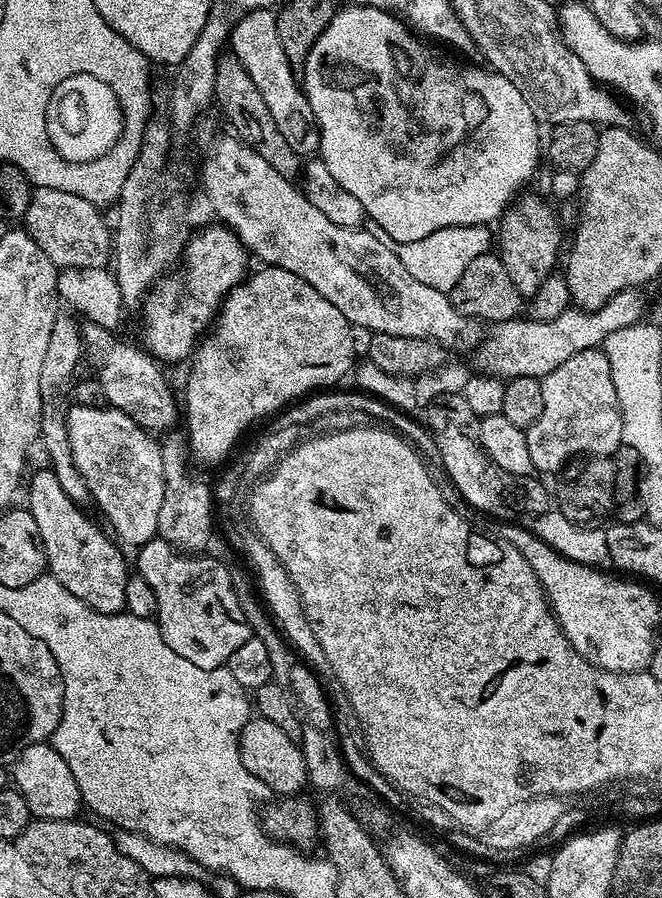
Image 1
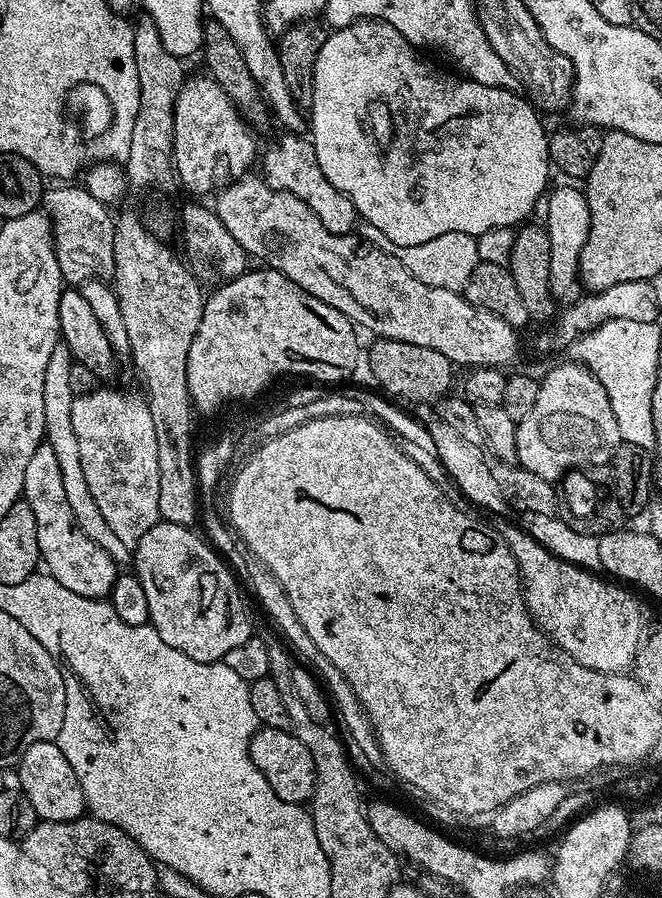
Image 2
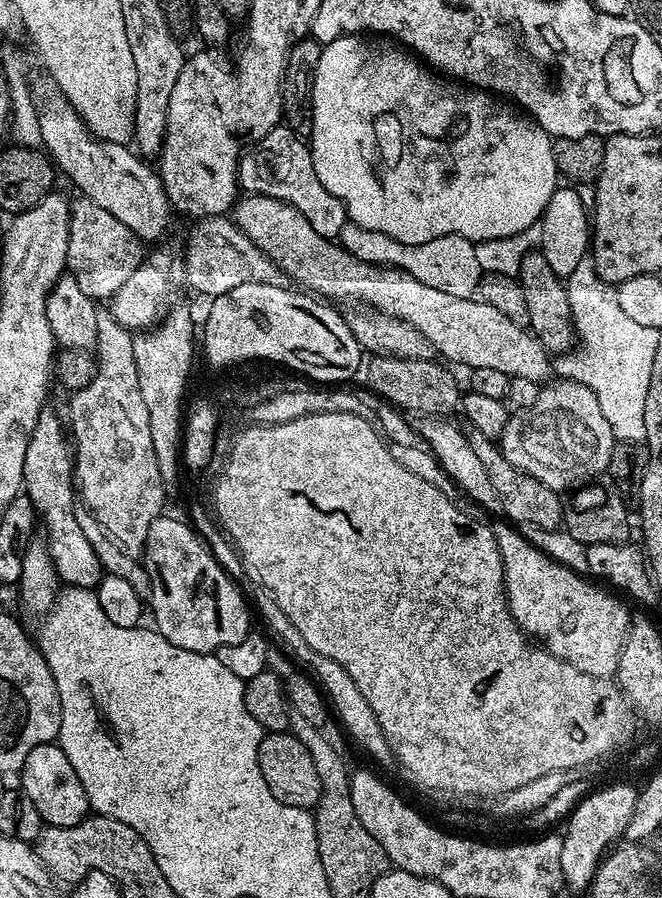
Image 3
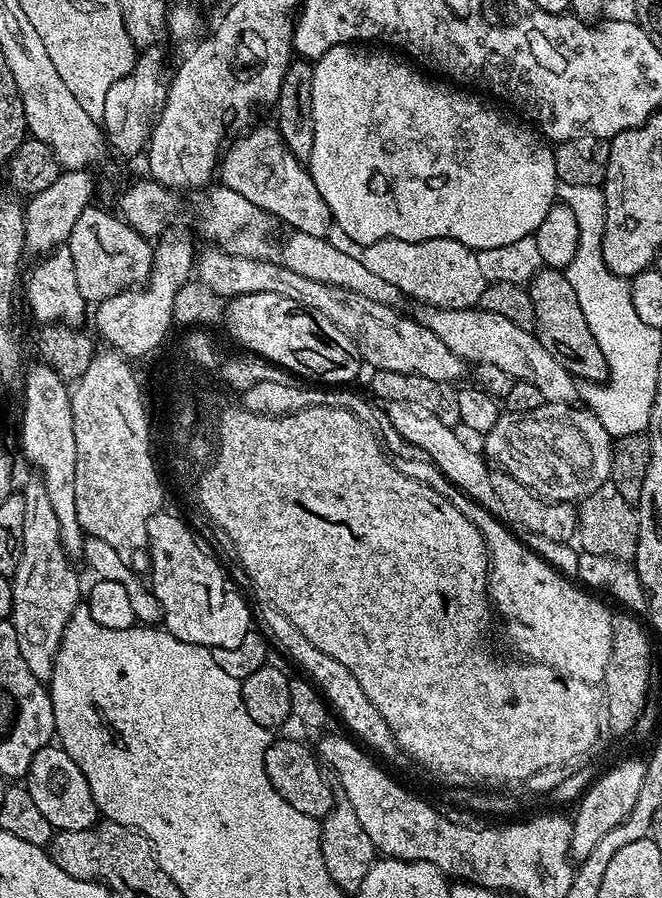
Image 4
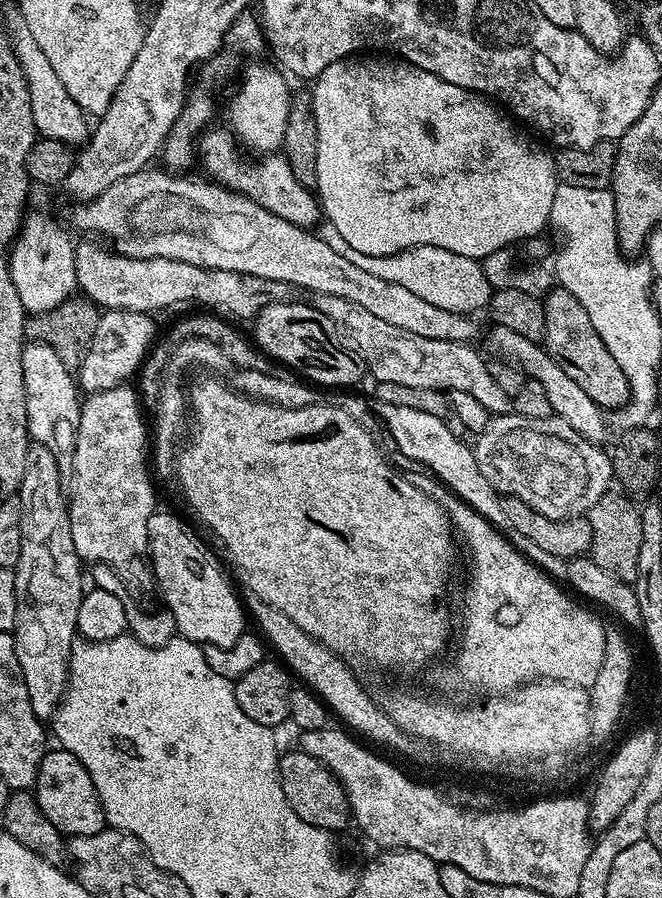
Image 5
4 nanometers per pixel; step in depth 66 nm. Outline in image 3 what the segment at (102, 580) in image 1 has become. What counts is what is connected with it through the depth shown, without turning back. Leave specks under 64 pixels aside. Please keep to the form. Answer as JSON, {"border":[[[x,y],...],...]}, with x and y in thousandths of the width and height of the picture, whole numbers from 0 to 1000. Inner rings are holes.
{"border":[[[69,457],[57,465],[57,474],[51,474],[51,483],[45,486],[45,497],[39,497],[39,514],[33,514],[33,543],[54,565],[63,588],[73,591],[73,616],[92,647],[106,655],[144,656],[159,635],[151,629],[148,617],[142,617],[142,608],[136,608],[124,590],[118,590],[118,577],[112,577],[112,563],[118,560],[118,543],[112,538],[112,499],[98,469],[92,464],[91,468],[79,457]]]}

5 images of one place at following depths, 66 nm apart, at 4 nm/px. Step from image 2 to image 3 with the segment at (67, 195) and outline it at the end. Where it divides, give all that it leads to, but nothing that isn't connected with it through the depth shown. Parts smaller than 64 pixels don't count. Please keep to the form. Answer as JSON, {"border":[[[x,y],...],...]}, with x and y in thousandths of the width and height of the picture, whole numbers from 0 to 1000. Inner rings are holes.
{"border":[[[128,220],[107,224],[106,263],[103,265],[101,302],[118,314],[118,323],[147,336],[162,335],[202,305],[210,294],[218,293],[219,273],[201,258],[160,237],[142,225]]]}

